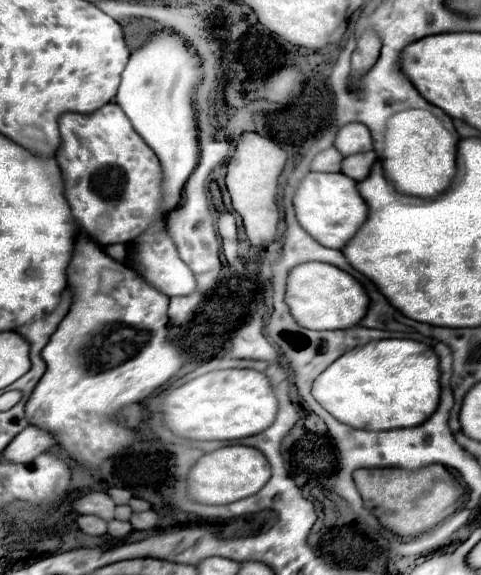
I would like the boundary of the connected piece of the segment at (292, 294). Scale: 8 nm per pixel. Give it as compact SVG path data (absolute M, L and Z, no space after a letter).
M302 263L286 279L286 305L298 325L306 329L348 329L360 323L368 309L364 287L346 271L328 263Z

